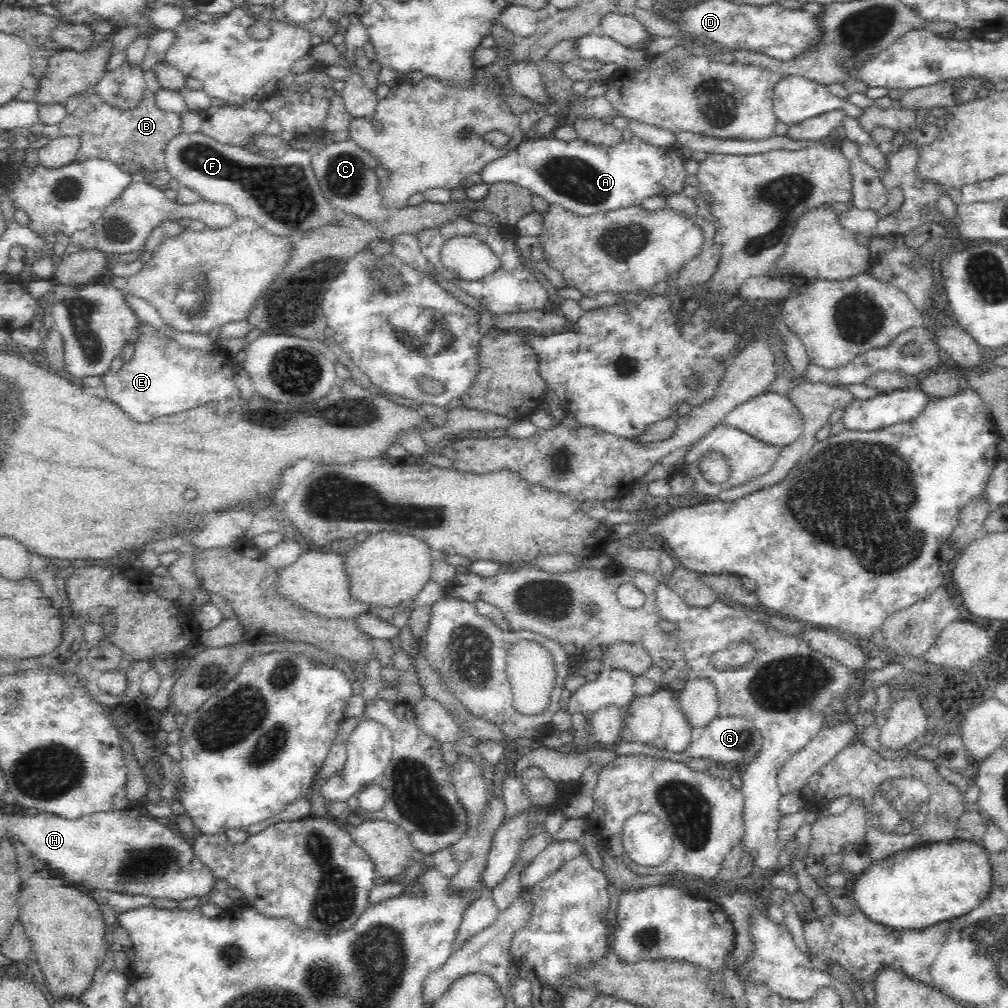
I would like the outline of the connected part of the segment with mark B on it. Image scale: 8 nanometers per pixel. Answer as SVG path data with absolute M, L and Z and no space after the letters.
M94 87L84 92L70 95L64 104L66 116L54 125L34 121L25 132L38 138L60 138L72 136L79 140L76 161L100 158L120 165L128 174L146 174L163 168L163 146L165 142L181 130L179 114L160 110L155 103L155 96L150 90L142 92L141 99L135 107L122 109L106 101L95 92Z

